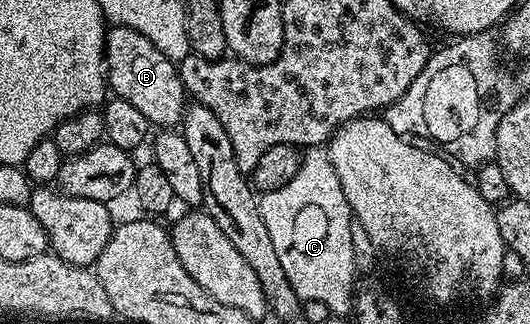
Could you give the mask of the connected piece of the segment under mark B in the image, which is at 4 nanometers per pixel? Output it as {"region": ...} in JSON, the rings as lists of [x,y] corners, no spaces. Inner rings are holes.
{"region":[[[115,25],[106,31],[106,80],[108,89],[115,97],[128,99],[132,107],[136,107],[144,119],[148,119],[154,127],[178,127],[182,124],[182,112],[188,104],[188,94],[182,81],[178,78],[178,67],[175,62],[158,50],[153,43],[148,43],[144,35],[132,31],[123,25]]]}

